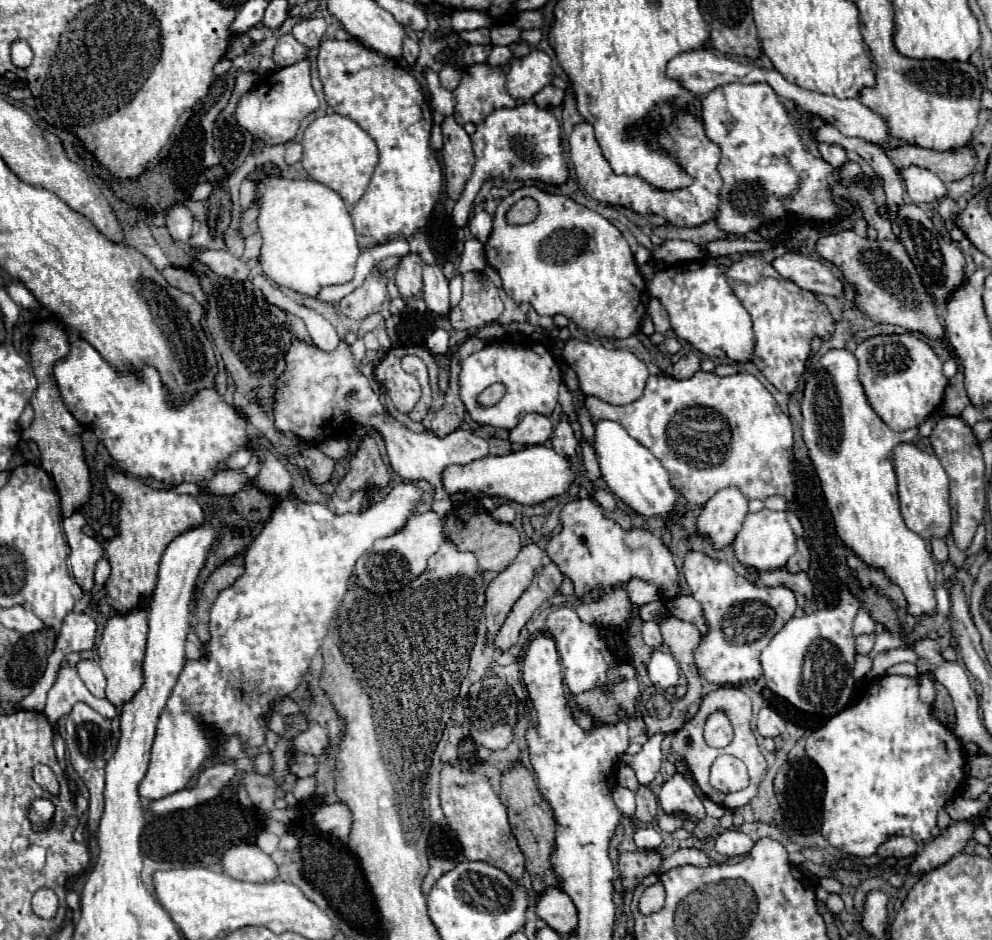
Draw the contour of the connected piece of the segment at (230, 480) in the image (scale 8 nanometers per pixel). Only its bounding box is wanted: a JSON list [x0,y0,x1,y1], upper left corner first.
[207,456,259,496]

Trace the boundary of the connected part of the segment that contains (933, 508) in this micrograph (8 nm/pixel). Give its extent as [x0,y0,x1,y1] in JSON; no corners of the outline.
[893,444,951,538]

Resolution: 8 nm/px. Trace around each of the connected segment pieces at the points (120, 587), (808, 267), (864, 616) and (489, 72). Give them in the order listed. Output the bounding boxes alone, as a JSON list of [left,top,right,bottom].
[[105,468,205,614],[771,252,845,298],[853,606,875,636],[453,64,517,126]]

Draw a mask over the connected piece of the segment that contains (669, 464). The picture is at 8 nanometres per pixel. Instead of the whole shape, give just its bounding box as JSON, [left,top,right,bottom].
[569,372,799,512]

